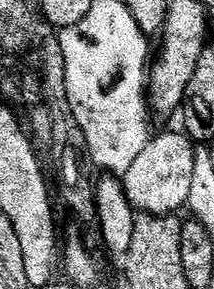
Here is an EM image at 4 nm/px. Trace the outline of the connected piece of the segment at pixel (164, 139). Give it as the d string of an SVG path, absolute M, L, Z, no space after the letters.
M162 132L159 136L157 133L148 142L148 146L140 150L136 162L132 162L132 166L124 174L127 197L139 213L169 216L177 213L177 208L185 209L190 203L192 170L196 170L196 144L189 136L178 132Z

